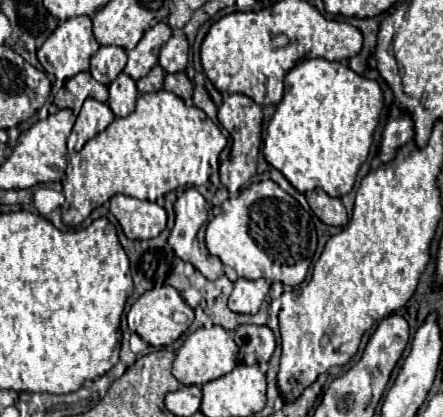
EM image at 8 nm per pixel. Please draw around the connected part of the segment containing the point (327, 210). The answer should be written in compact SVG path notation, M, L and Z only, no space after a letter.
M314 189L312 193L306 195L308 203L310 203L310 209L314 211L314 215L326 223L326 225L346 225L348 223L348 215L346 215L346 209L342 205L340 199L334 199L330 197L328 193L324 193L322 189Z

